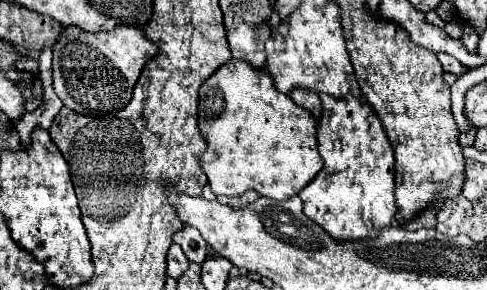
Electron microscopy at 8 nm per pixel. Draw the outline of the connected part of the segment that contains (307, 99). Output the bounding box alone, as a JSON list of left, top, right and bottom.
[289,91,321,121]

